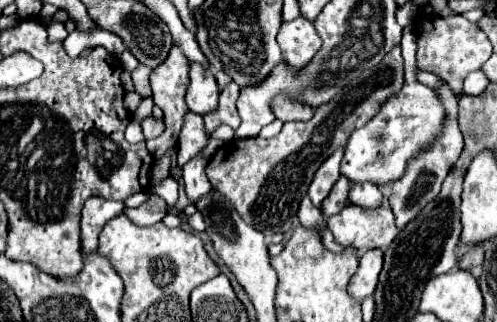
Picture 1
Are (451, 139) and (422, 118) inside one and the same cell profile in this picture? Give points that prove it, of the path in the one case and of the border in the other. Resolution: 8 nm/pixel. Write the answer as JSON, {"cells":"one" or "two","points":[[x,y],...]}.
{"cells":"two","points":[[422,152],[427,145],[431,145],[442,133],[443,121],[446,115],[439,96]]}

